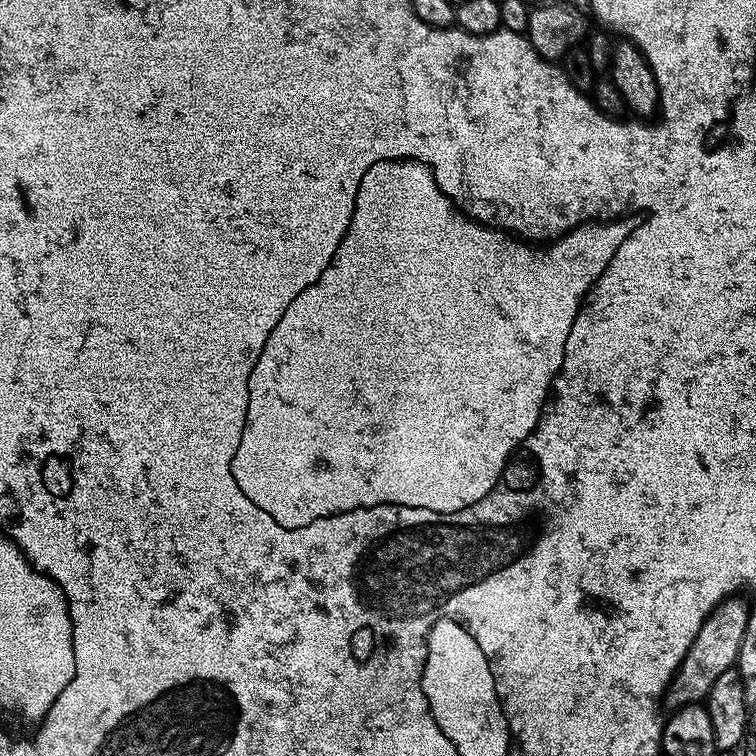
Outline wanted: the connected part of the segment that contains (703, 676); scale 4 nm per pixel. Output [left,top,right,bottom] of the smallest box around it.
[666,595,749,710]

